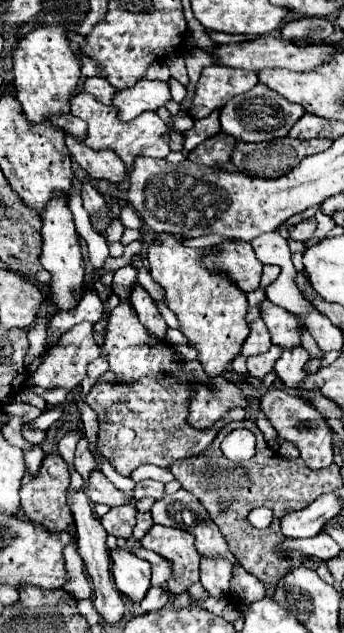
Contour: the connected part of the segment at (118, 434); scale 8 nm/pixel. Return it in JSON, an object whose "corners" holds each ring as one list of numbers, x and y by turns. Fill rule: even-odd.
{"corners":[[168,376,142,378,136,384,130,384,130,388,122,388,122,384,116,382,96,382,90,388,86,402,98,412,100,420,98,450,116,468,118,474,130,476,142,464,170,468,170,464,174,464,176,460,198,456,206,452,206,448,212,444,212,440,224,425,245,419,246,411,236,409,219,420,218,430,210,428,200,432,190,428,186,424,190,402,190,392,186,392,186,388,188,386,184,386,184,382,178,384,178,380,168,380]]}

